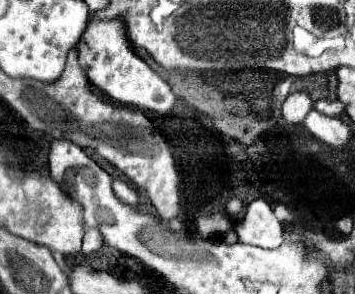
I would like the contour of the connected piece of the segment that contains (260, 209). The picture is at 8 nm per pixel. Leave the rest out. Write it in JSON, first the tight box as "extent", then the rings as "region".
{"extent":[235,198,285,248],"region":[[[257,198],[253,200],[247,210],[243,220],[235,228],[237,240],[243,244],[253,244],[253,246],[263,246],[263,248],[277,248],[285,242],[283,238],[283,226],[273,214],[271,206]]]}

